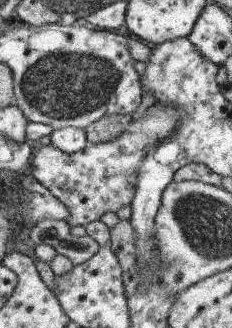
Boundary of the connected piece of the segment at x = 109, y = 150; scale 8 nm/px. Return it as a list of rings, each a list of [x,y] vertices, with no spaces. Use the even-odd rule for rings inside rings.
[[[155,102],[139,117],[131,120],[119,137],[113,141],[102,144],[88,143],[81,151],[68,154],[59,151],[51,144],[44,145],[32,153],[30,165],[31,175],[44,185],[49,191],[68,209],[66,222],[71,226],[85,226],[91,221],[99,220],[103,214],[116,214],[121,207],[130,205],[136,192],[136,181],[138,180],[138,169],[150,149],[153,149],[160,141],[170,136],[182,124],[183,115],[175,106]]]

